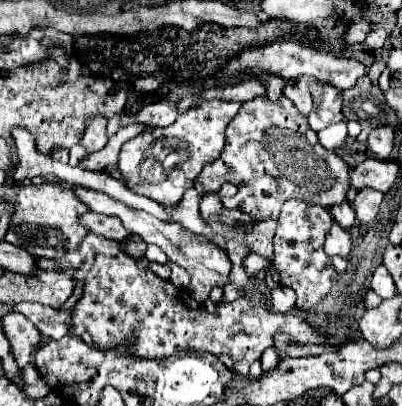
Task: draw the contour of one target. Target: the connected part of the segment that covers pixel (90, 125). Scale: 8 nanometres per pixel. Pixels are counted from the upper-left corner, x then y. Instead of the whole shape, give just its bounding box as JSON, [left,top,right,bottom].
[81,116,107,152]

